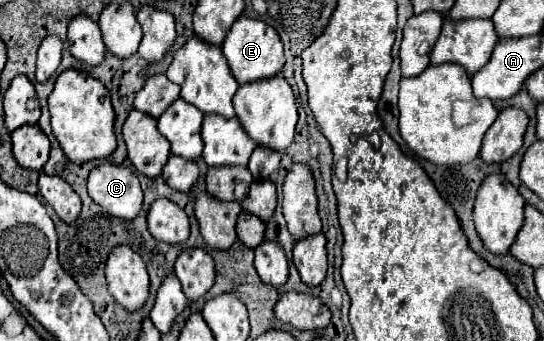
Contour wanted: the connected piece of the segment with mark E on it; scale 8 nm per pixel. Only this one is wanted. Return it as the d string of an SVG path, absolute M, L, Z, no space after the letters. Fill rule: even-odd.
M241 16L237 20L237 24L233 24L233 28L229 30L225 42L223 42L223 54L229 62L229 68L235 76L235 80L243 86L243 84L251 84L251 82L259 82L259 80L269 80L277 74L281 74L283 66L285 66L285 56L283 56L283 42L279 38L279 34L275 32L275 28L267 26L261 20L253 20L253 18L245 18Z

